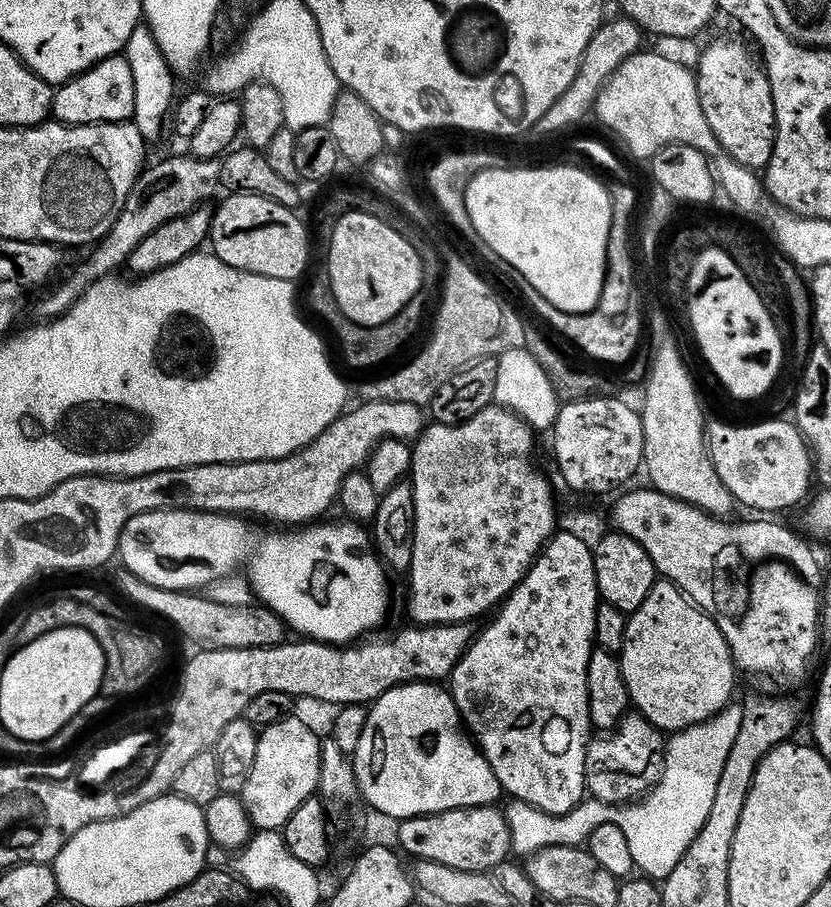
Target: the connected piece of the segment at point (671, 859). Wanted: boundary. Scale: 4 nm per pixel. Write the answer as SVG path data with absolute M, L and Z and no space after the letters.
M732 702L710 719L671 733L666 740L660 781L635 802L619 805L585 798L566 814L555 816L530 806L530 802L509 799L502 811L506 826L510 826L512 852L531 857L546 846L580 846L592 830L603 823L614 823L626 838L635 867L641 868L645 877L664 881L670 870L678 866L678 858L694 842L706 822L706 814L710 814L710 806L714 806L714 789L718 787L722 766L726 766L726 754L730 754L730 746L738 738L743 713L743 707Z

